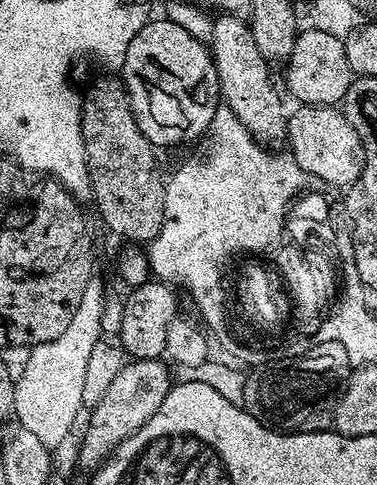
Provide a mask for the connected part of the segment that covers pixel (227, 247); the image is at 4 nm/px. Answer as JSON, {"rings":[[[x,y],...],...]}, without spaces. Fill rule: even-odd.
{"rings":[[[219,107],[215,111],[213,121],[210,123],[207,130],[207,138],[209,137],[210,149],[205,153],[205,161],[189,161],[185,165],[185,169],[181,169],[173,178],[168,178],[165,181],[165,218],[163,219],[163,227],[161,233],[155,235],[155,239],[150,241],[147,245],[147,254],[149,267],[154,278],[160,279],[166,283],[172,283],[174,286],[186,285],[189,288],[189,293],[193,296],[193,301],[197,304],[197,309],[201,312],[200,320],[206,326],[210,325],[211,328],[216,329],[215,333],[222,342],[227,340],[227,325],[231,323],[229,319],[233,319],[229,315],[229,305],[231,305],[231,277],[235,277],[237,281],[237,263],[233,261],[235,255],[239,255],[241,251],[249,251],[252,247],[263,247],[265,243],[271,243],[277,235],[279,219],[288,213],[291,209],[292,202],[289,197],[293,194],[294,190],[302,189],[306,183],[312,182],[312,175],[307,171],[303,171],[303,167],[299,167],[299,163],[288,152],[273,153],[277,151],[270,151],[266,146],[260,144],[255,138],[249,134],[247,127],[243,123],[239,123],[239,119],[235,115],[235,111],[231,111],[228,107]]]}

